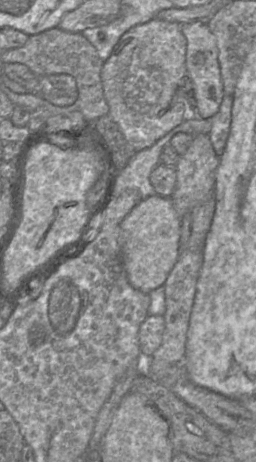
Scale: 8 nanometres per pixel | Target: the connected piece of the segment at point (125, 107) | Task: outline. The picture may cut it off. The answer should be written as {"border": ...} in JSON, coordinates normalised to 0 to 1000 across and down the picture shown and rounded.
{"border":[[[598,39],[488,69],[402,136],[395,175],[426,249],[527,329],[590,318],[730,255],[730,219],[715,190],[730,165],[727,100],[703,52]]]}

